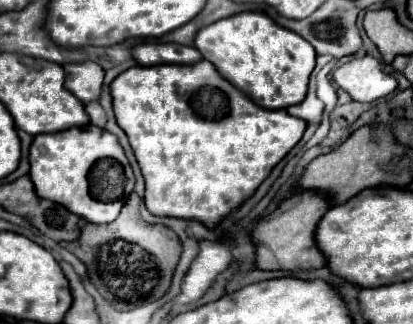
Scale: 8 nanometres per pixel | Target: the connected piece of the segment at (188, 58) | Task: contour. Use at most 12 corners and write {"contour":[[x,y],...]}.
{"contour":[[178,43],[132,47],[138,65],[198,63],[196,47]]}

